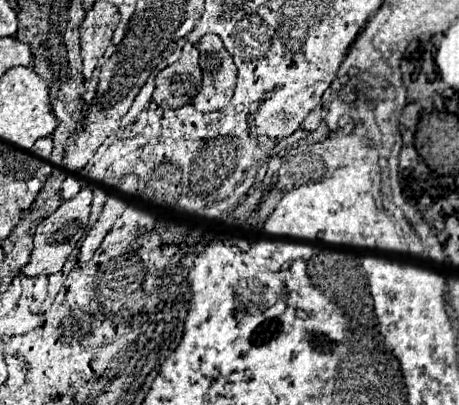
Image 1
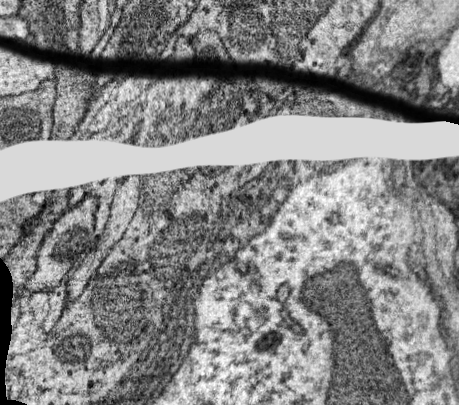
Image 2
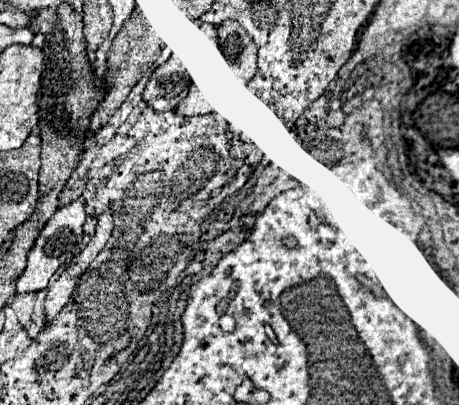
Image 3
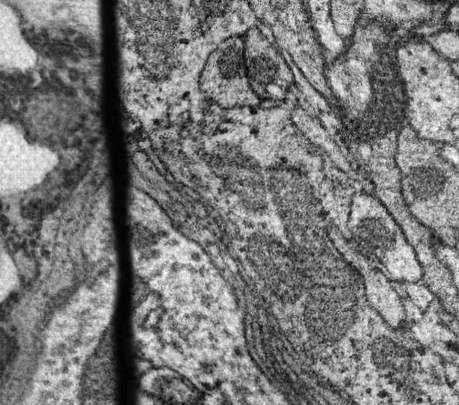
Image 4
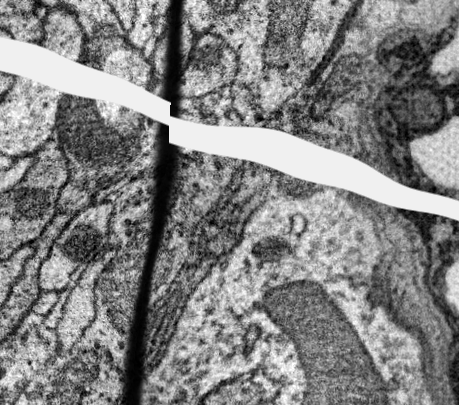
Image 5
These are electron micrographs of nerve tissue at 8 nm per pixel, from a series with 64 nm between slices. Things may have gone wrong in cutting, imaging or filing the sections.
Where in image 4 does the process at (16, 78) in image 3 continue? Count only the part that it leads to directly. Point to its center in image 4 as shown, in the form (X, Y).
(441, 110)

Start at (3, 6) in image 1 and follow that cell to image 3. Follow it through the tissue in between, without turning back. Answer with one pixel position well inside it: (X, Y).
(9, 16)

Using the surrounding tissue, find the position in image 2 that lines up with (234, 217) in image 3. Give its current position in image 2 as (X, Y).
(253, 208)

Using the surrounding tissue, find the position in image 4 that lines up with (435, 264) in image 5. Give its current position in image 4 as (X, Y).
(32, 257)

